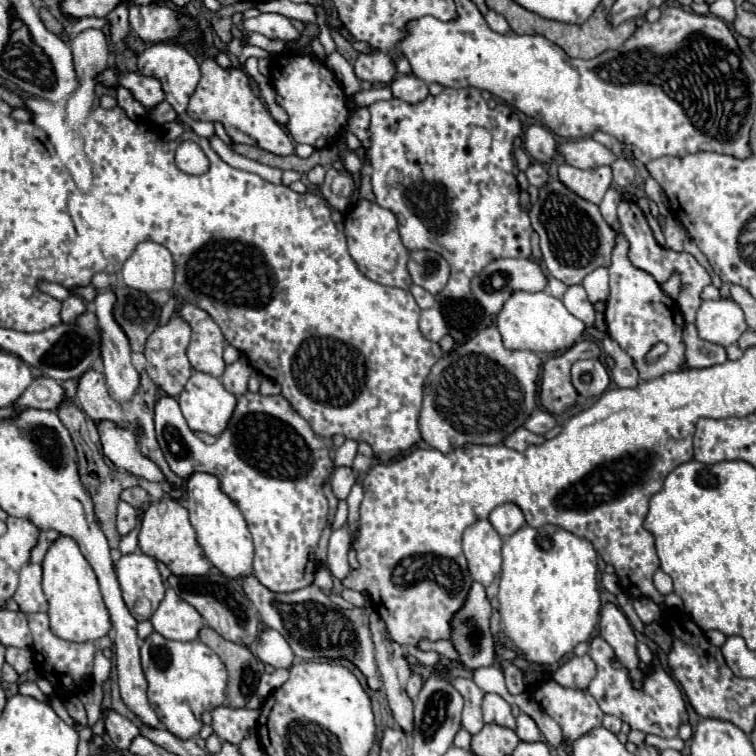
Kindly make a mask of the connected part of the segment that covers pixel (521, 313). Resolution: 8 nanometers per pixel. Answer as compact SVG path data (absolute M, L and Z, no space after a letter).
M513 292L497 314L497 328L509 350L531 350L537 354L557 354L583 338L585 324L575 318L559 298L547 292Z

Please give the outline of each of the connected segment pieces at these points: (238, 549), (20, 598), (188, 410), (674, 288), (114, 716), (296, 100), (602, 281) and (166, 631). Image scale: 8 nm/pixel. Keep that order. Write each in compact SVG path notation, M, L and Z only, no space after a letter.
M193 472L187 478L185 508L197 532L197 540L211 564L229 578L249 576L253 572L253 540L237 504L219 488L219 478L205 472Z
M27 564L19 574L15 602L23 612L47 612L47 598L41 590L41 564Z
M193 372L177 402L193 432L219 436L223 428L227 428L237 396L231 396L219 378L205 372Z
M673 272L673 276L661 286L663 292L671 298L677 298L679 296L679 290L681 290L681 278L679 278L679 272Z
M113 710L107 712L105 730L119 750L127 750L131 746L131 742L135 740L135 736L139 736L139 726Z
M281 54L279 64L273 64L271 68L271 82L277 92L277 102L289 114L287 130L295 142L303 142L313 148L323 148L347 124L349 110L345 92L341 84L335 80L333 72L325 68L317 58L311 58L307 54Z
M597 268L595 272L591 272L585 282L583 288L587 290L589 300L595 304L597 300L607 300L607 292L609 292L609 274L607 268Z
M167 588L163 602L151 616L151 624L161 636L169 640L189 642L197 640L199 630L205 626L205 620L191 604L179 598L173 588Z

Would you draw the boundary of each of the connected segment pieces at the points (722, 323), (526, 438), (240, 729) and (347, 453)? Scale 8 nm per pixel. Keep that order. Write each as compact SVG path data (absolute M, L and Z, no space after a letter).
M731 298L705 300L697 312L697 330L699 338L731 346L739 340L739 336L747 330L743 310Z
M519 428L519 430L515 430L515 432L505 440L505 446L507 446L507 448L513 448L513 450L517 450L517 452L523 452L529 444L541 444L541 442L545 442L543 436L537 436L537 434L533 434L533 432L527 432L525 428Z
M219 706L213 710L213 732L221 740L237 746L247 736L249 728L255 728L257 718L259 710L235 710L229 706Z
M345 440L345 444L335 450L335 458L333 458L335 468L337 466L351 466L355 454L357 454L357 442L355 440Z

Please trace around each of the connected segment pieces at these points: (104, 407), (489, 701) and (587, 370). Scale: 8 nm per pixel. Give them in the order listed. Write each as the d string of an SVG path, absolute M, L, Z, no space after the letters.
M87 370L77 384L77 402L87 418L99 420L113 420L119 426L127 426L123 420L121 406L109 396L105 376L97 370Z
M485 694L483 718L485 718L487 724L493 722L493 724L515 730L515 718L511 714L511 706L499 694Z
M577 360L571 366L571 384L583 398L597 398L609 386L609 372L601 360Z

